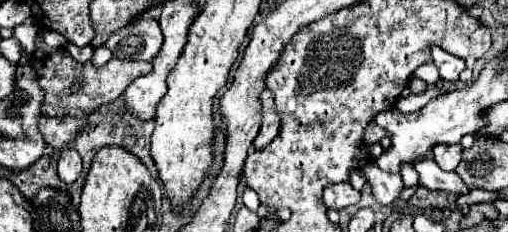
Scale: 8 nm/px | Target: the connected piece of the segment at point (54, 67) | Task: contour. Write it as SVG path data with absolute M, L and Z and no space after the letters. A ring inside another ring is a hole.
M43 29L37 33L35 39L35 51L31 55L31 69L37 75L37 81L45 93L43 97L43 105L41 105L41 113L43 115L75 115L75 117L83 117L93 113L99 105L115 101L125 87L139 75L149 73L151 63L137 63L137 61L117 61L111 59L109 63L105 63L103 67L93 67L91 63L83 65L83 73L79 75L79 63L65 51L65 47L49 47L43 41ZM81 79L81 87L79 91L73 91L73 85L77 85Z

